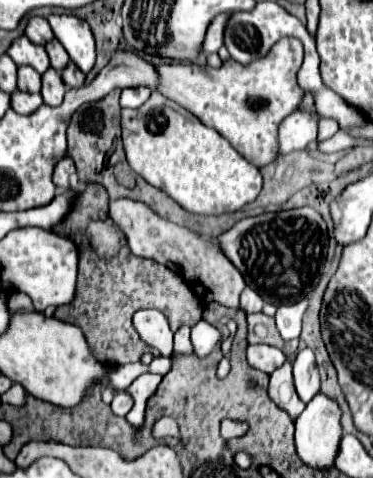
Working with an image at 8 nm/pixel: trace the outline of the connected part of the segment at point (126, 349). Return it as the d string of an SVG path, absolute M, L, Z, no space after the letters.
M87 185L81 201L85 201L85 205L81 207L79 203L79 207L63 221L63 225L53 229L57 235L69 237L79 249L79 279L75 299L69 305L59 307L55 311L55 317L79 325L89 341L89 347L93 349L93 355L101 363L125 365L139 361L143 351L153 349L139 339L139 333L131 323L135 311L139 311L141 307L159 309L167 317L170 328L177 329L183 321L201 319L201 301L195 297L193 289L183 281L181 275L177 275L169 267L157 265L151 259L139 259L139 269L115 269L115 261L99 261L99 257L85 241L85 225L93 215L99 217L99 201L105 201L105 189L101 189L101 185Z

